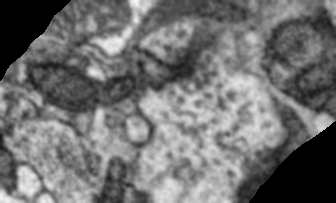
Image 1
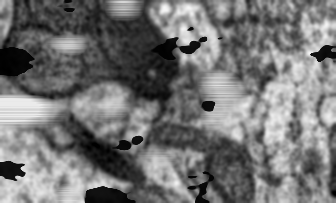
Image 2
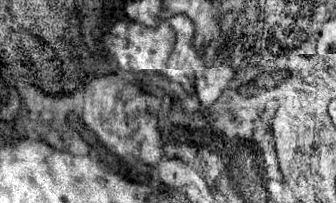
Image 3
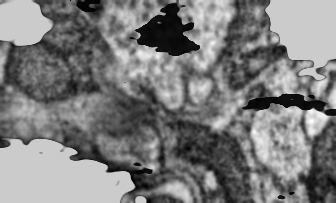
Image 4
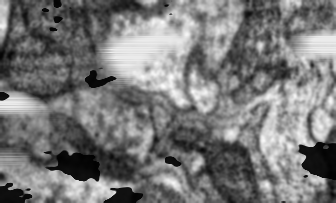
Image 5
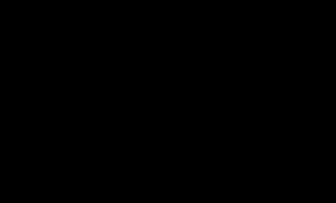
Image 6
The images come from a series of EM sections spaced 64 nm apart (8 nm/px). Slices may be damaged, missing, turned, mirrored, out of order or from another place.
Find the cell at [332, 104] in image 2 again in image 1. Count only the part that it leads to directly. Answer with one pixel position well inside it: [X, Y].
[28, 184]

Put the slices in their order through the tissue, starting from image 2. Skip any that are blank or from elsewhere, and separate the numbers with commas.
2, 3, 5, 4, 1

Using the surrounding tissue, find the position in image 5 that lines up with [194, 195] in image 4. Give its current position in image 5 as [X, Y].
[181, 181]

